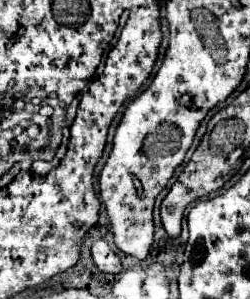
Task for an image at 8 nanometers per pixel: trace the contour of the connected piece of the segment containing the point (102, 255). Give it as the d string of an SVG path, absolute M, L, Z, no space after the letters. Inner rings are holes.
M103 239L93 243L91 257L93 257L97 269L103 271L103 273L119 273L121 271L121 259L119 259L119 255Z

